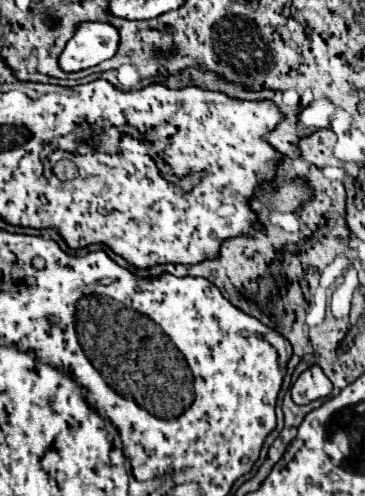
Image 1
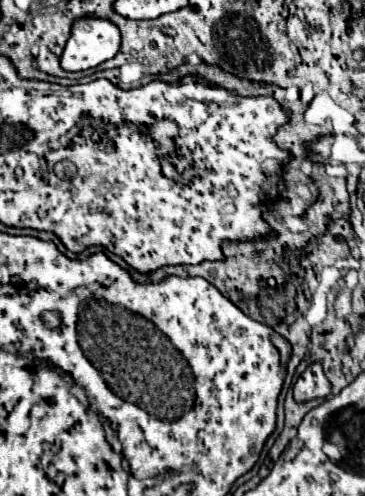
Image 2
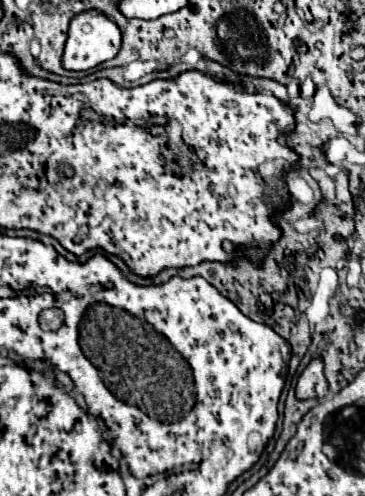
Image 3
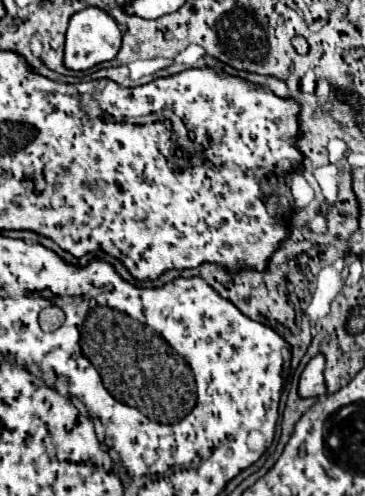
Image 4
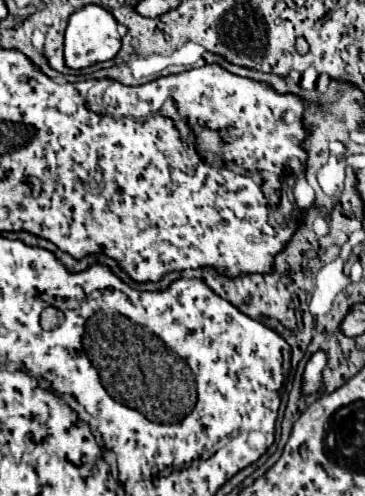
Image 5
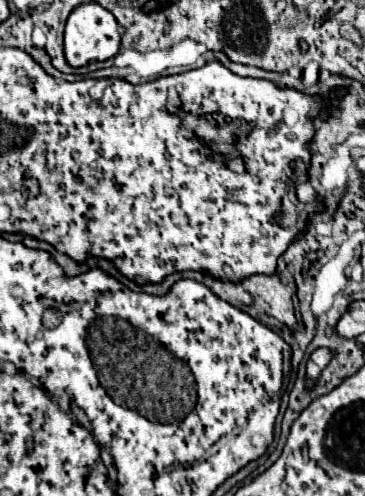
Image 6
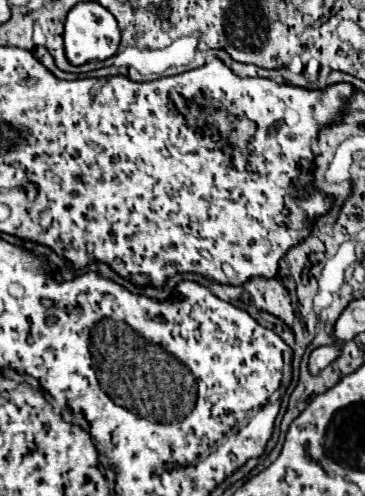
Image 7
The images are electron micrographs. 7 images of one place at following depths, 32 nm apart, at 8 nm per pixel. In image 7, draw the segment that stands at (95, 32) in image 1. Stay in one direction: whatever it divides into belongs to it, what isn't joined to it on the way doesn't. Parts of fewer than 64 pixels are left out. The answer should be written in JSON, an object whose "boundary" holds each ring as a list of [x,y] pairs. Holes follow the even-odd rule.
{"boundary":[[[80,2],[70,10],[64,26],[64,48],[70,64],[80,66],[90,60],[106,60],[118,52],[118,46],[120,28],[116,24],[116,18],[104,6],[96,2]]]}

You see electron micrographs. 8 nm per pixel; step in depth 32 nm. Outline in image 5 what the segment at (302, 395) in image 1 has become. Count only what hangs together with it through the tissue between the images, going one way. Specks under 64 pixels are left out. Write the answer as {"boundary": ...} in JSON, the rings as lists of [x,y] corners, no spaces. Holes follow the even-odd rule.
{"boundary":[[[318,350],[306,364],[306,370],[302,374],[302,394],[316,394],[322,386],[322,370],[326,366],[326,352]]]}

